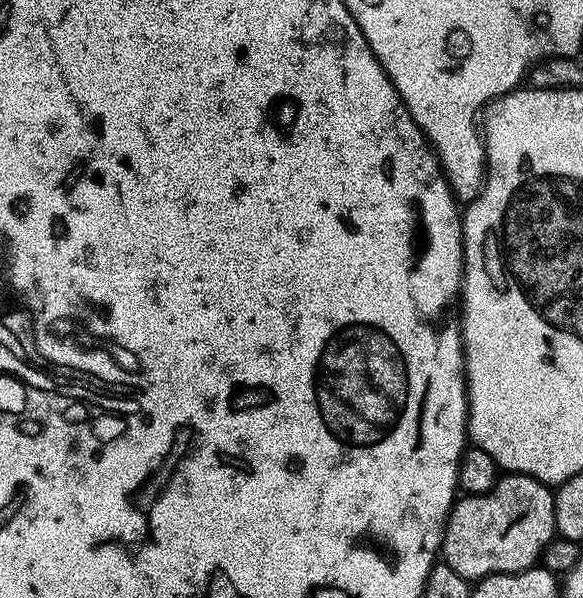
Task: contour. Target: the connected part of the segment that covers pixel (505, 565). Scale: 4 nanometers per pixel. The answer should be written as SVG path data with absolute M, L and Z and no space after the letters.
M504 474L486 494L465 495L457 499L456 507L452 509L452 514L448 518L448 529L444 531L443 563L448 564L450 570L462 574L462 578L466 578L469 582L479 582L502 574L525 572L537 567L541 563L544 551L558 536L555 498L555 491L541 480L535 480L533 476Z

